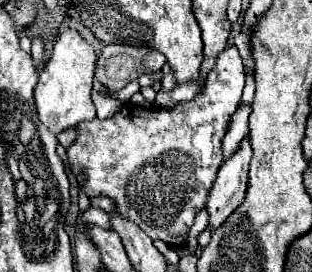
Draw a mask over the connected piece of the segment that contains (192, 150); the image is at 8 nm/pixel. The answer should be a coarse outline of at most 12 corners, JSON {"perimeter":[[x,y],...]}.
{"perimeter":[[235,45],[171,109],[125,103],[67,149],[87,197],[185,247],[245,87]]}

